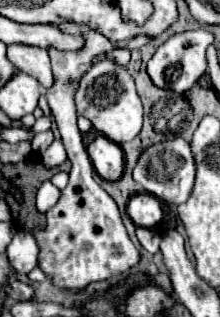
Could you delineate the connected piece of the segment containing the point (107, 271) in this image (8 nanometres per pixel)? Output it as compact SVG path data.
M62 23L58 27L64 33L82 33L86 37L84 49L76 51L76 53L48 49L56 83L46 91L46 99L48 99L50 111L54 115L56 127L62 135L64 147L68 151L68 159L72 161L70 183L62 189L60 201L52 209L46 211L44 227L34 227L34 229L18 227L18 229L32 233L34 239L38 241L38 245L40 245L38 265L44 271L44 275L52 281L52 285L66 289L66 291L84 291L94 281L106 281L116 275L128 273L132 267L136 267L140 263L140 251L128 237L128 231L122 223L116 201L94 181L94 167L92 167L92 161L82 143L82 135L76 127L74 93L76 93L78 81L90 69L90 61L98 53L112 51L112 43L104 35L92 31L86 25Z

